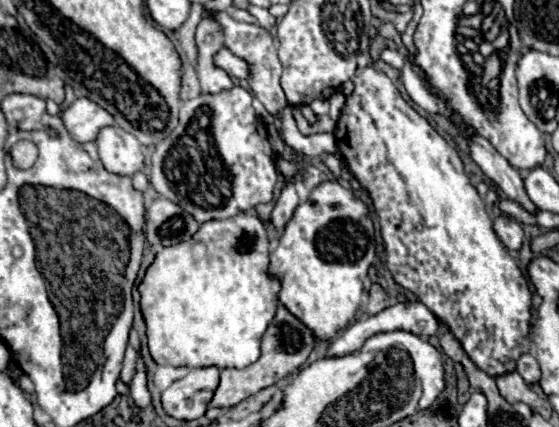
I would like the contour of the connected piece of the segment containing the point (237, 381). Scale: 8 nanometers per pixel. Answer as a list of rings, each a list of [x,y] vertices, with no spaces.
[[[278,304],[274,320],[268,324],[268,328],[266,328],[266,332],[262,336],[262,346],[260,346],[262,354],[260,354],[260,358],[254,364],[250,364],[250,366],[246,366],[242,370],[222,368],[220,370],[220,384],[218,384],[218,388],[216,388],[216,392],[214,392],[212,400],[210,400],[210,406],[230,408],[230,406],[246,400],[248,396],[260,392],[262,388],[272,386],[274,382],[278,382],[284,376],[298,370],[306,362],[312,348],[314,348],[312,332],[308,332],[308,328],[304,328],[304,324],[300,324],[300,320],[296,320],[282,304]]]

